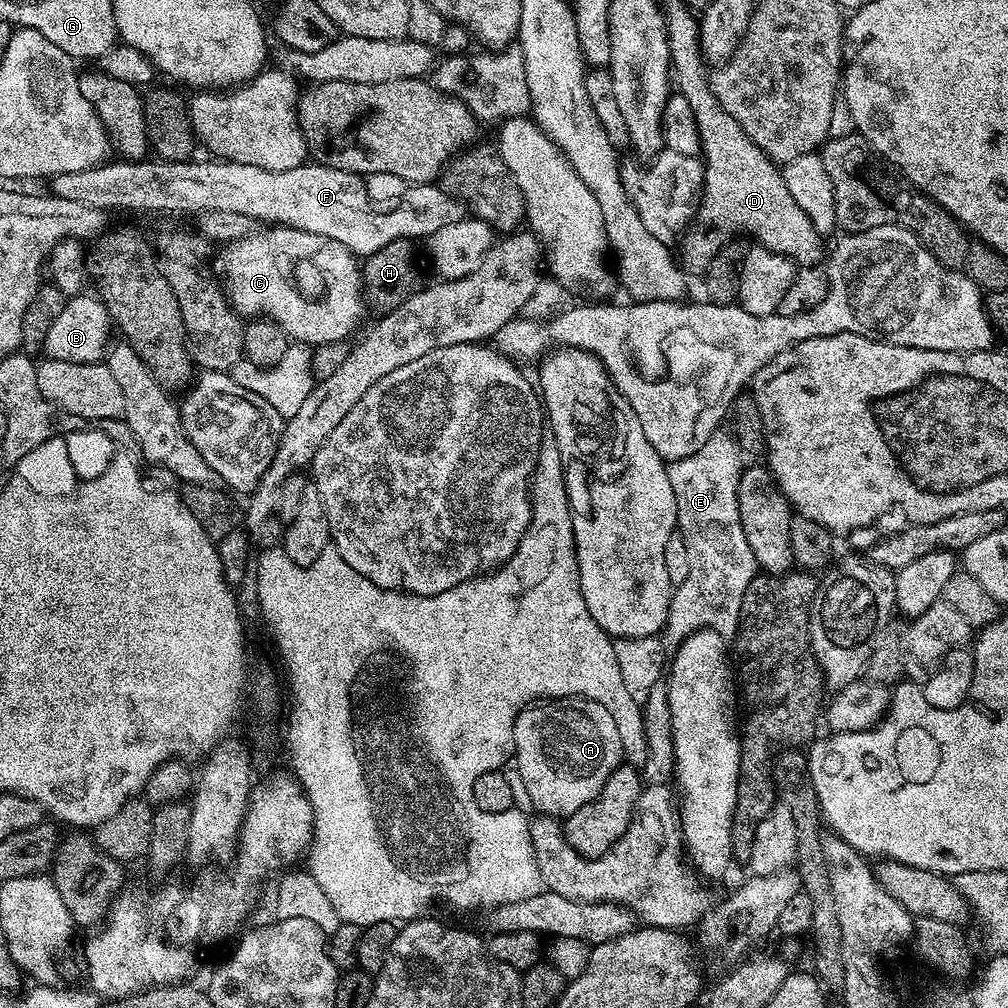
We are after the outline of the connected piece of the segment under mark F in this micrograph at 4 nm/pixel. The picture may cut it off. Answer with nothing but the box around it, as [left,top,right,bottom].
[208,160,466,258]

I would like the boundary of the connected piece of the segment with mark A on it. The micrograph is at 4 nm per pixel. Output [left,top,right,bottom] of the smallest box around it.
[514,698,623,818]

